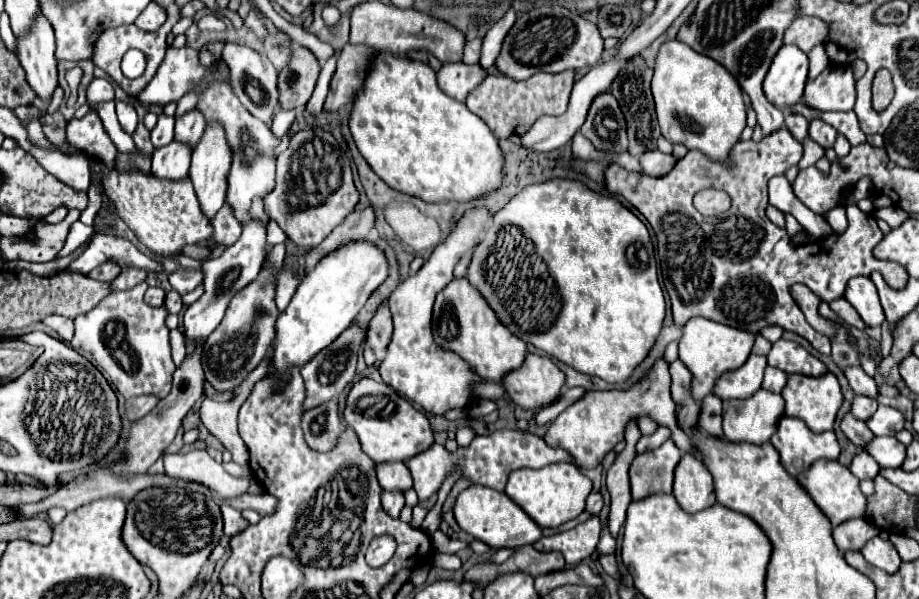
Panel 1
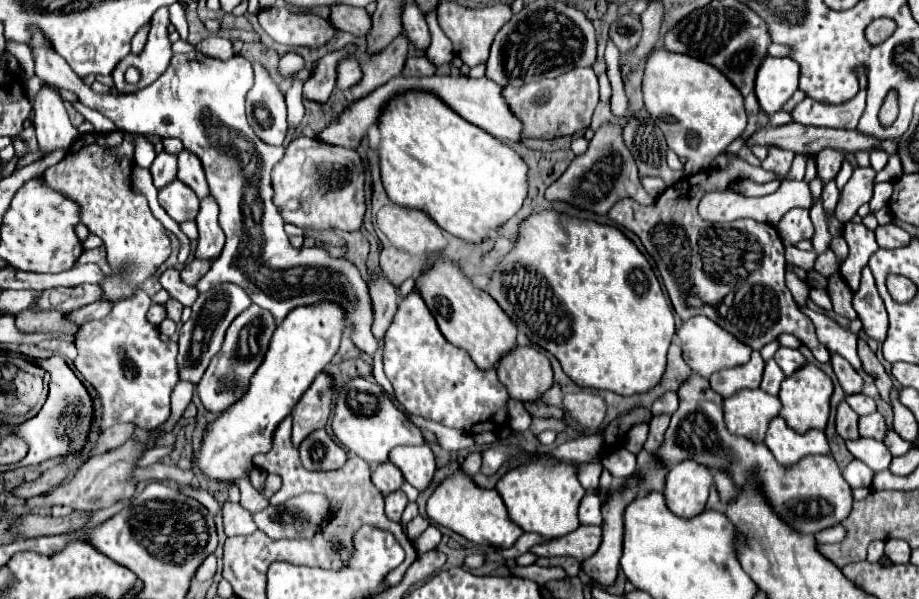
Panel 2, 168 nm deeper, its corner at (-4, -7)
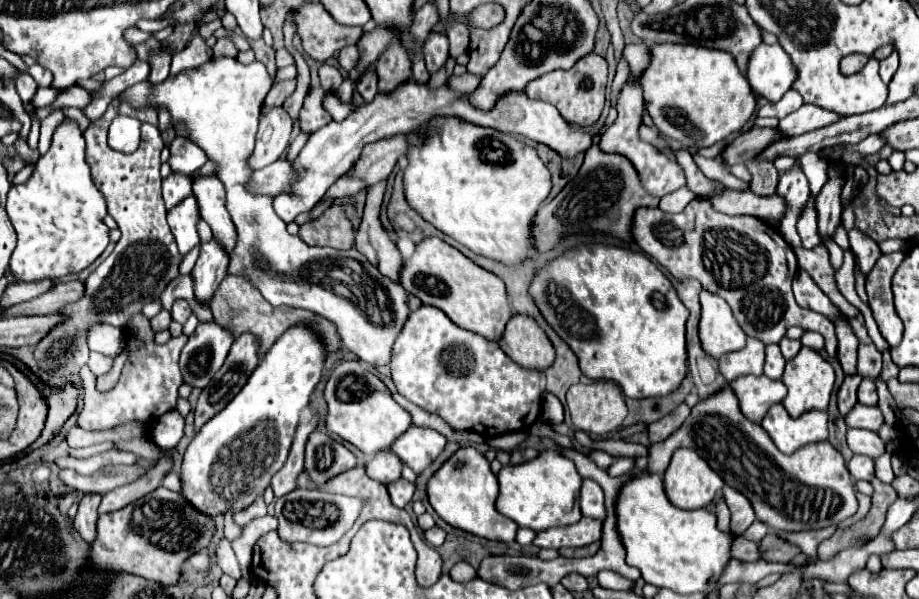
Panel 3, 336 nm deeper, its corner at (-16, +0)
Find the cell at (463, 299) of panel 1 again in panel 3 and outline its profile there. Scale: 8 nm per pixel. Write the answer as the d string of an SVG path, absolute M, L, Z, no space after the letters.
M426 237L416 245L412 257L402 263L400 283L424 305L442 309L458 327L484 335L490 341L500 339L504 325L512 317L504 281L494 273L478 267L458 249L450 247L438 237Z

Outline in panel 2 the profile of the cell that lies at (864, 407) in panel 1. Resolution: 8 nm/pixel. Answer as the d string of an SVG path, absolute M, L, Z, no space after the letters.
M852 394L846 396L846 402L850 404L850 408L858 414L858 416L868 416L872 412L876 412L876 402L864 394Z

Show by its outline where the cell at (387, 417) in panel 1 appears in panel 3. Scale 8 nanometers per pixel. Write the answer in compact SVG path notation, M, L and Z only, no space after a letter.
M356 359L342 361L334 367L324 389L324 399L328 407L324 417L326 429L352 443L368 457L388 449L392 441L412 425L410 413L392 399L388 387L376 375L372 375L362 361Z

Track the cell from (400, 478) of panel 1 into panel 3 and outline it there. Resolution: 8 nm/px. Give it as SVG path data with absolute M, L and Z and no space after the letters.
M380 451L372 457L372 461L366 461L368 477L384 485L396 481L400 477L400 469L402 469L402 461L392 451Z

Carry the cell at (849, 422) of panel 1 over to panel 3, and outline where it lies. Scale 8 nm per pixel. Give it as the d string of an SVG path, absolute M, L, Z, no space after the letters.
M858 373L844 377L844 383L838 389L838 409L842 415L846 415L858 403L856 401L856 389L858 389L860 381L862 381L862 377Z

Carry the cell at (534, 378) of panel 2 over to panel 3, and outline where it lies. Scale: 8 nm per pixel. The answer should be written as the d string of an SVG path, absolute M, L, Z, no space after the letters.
M514 313L508 321L498 345L502 351L526 369L546 369L554 363L554 347L538 323L522 313Z

